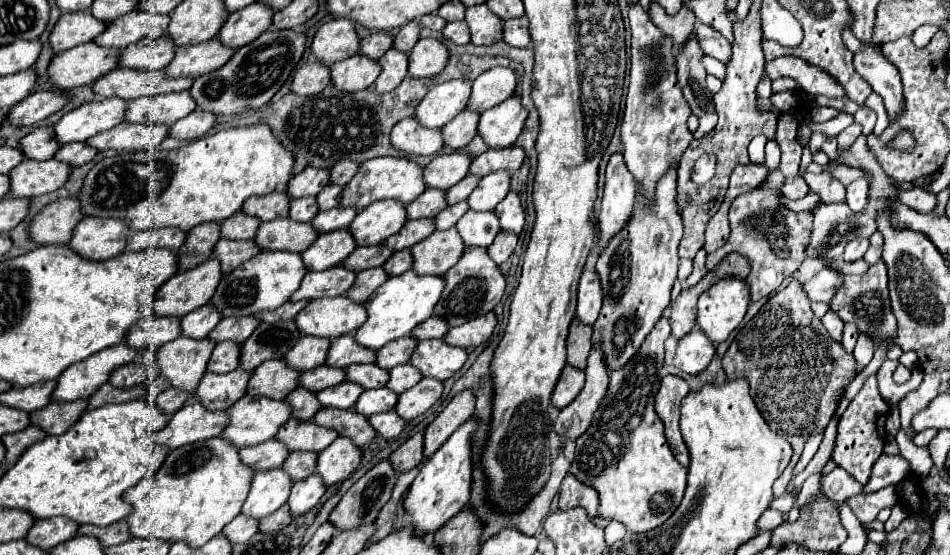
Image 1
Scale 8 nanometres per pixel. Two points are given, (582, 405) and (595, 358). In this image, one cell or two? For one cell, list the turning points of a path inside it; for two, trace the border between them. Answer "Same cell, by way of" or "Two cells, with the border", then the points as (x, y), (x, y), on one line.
Same cell, by way of (592, 399)

